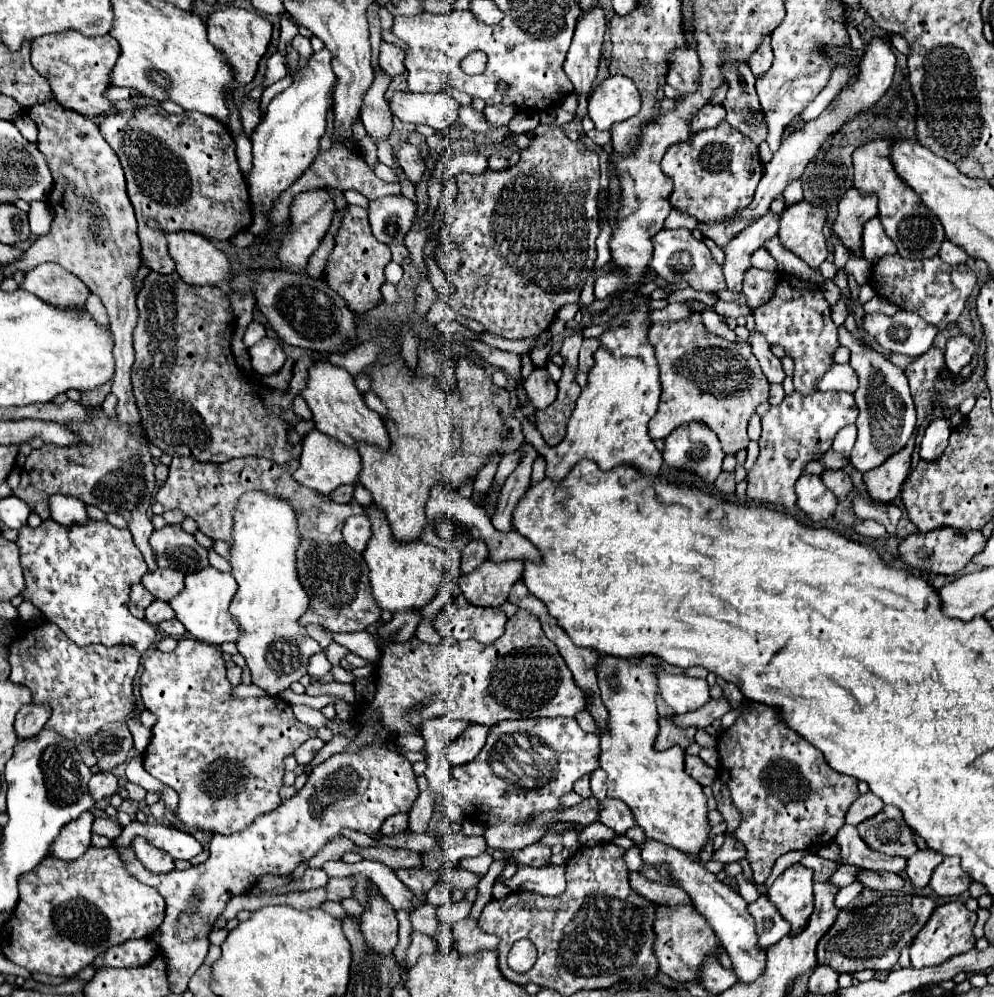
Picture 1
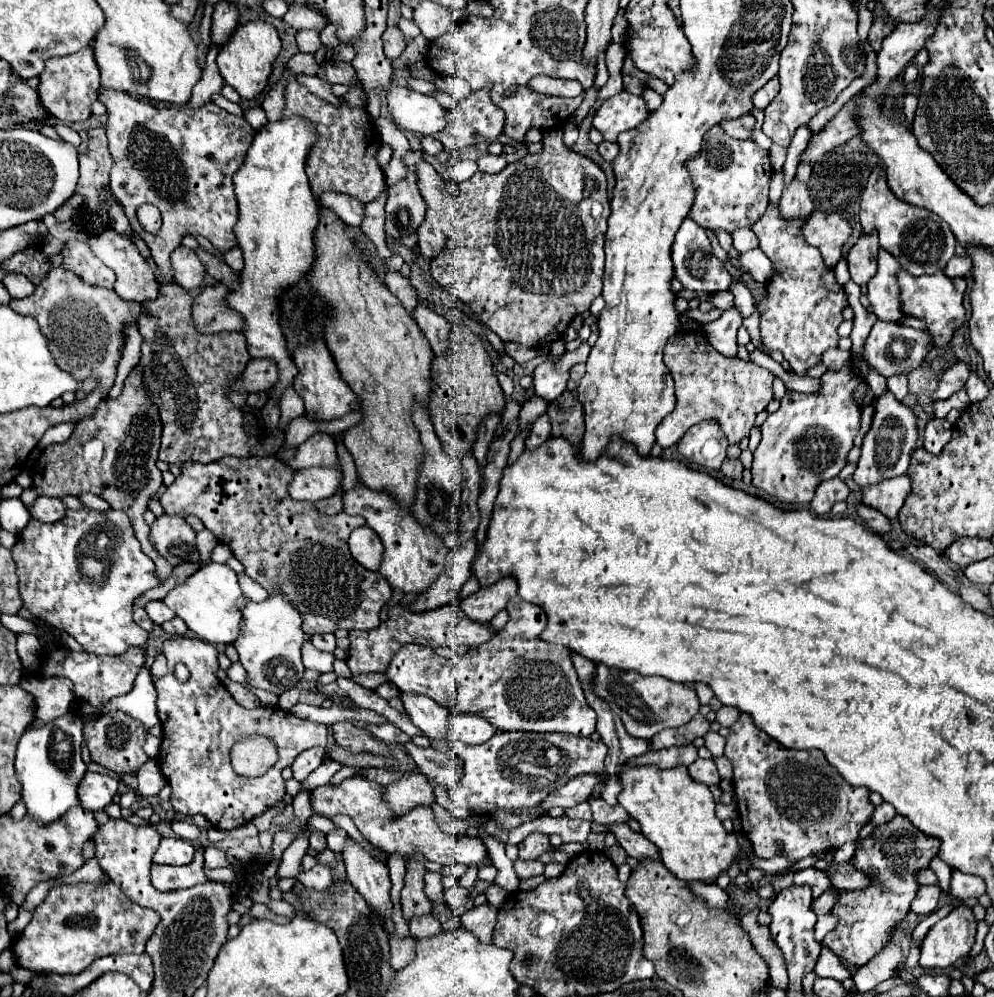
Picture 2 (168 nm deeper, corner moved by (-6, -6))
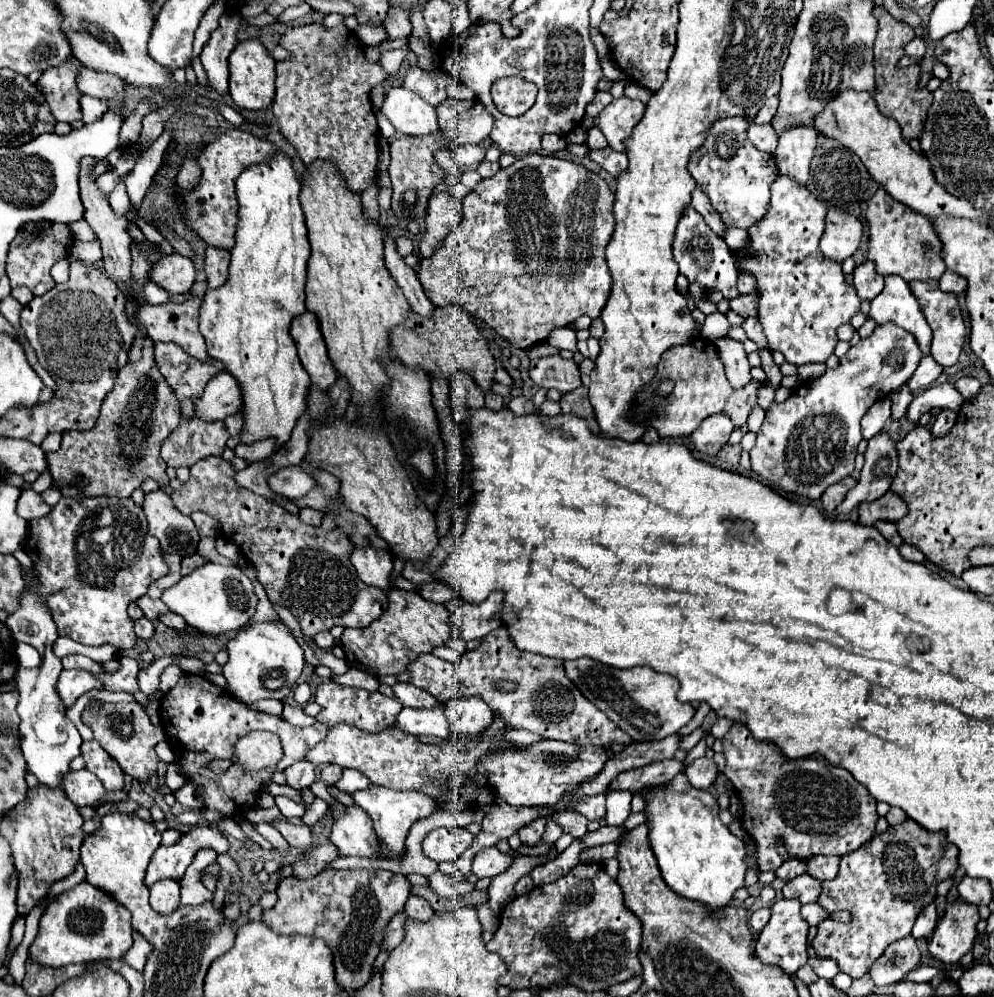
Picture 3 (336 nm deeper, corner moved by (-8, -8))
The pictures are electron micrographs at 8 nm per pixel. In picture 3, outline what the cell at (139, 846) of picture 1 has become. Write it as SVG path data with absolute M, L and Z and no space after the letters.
M157 881L149 887L149 903L159 913L171 913L179 905L181 881Z

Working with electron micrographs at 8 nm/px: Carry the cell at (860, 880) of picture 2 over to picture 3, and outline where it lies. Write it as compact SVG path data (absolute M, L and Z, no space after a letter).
M817 855L807 859L807 873L811 877L817 877L819 881L831 881L839 873L839 863L841 863L841 857Z

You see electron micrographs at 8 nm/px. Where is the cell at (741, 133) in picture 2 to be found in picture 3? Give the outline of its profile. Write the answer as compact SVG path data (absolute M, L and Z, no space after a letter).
M749 123L749 129L747 129L747 135L751 139L751 143L761 149L761 151L769 151L769 153L775 153L777 149L777 139L775 139L775 133L771 129L771 125L757 125L757 123Z

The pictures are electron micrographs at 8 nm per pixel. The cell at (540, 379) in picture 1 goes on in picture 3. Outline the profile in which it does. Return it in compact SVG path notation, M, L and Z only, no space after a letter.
M559 355L531 361L529 375L539 387L557 389L561 393L569 393L581 385L581 373L577 369L577 363L573 359L563 359Z

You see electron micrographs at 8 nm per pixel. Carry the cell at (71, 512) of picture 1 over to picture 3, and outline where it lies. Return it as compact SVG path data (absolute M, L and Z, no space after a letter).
M23 489L19 503L17 503L17 513L23 519L31 521L31 519L37 519L37 517L45 517L49 511L51 511L51 505L47 505L41 499L41 495L37 495L33 489Z

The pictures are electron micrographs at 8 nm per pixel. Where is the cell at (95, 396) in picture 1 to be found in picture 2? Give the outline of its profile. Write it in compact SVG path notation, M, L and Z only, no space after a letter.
M61 423L61 425L51 427L51 429L43 435L43 439L41 439L39 447L41 447L41 449L45 449L47 445L51 445L51 443L61 443L61 441L65 441L65 439L71 435L73 427L75 427L75 425L69 425L69 423L65 423L65 425Z

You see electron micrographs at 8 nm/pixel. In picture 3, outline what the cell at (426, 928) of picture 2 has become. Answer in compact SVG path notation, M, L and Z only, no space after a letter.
M411 895L405 903L405 913L413 919L413 921L429 921L433 917L433 909L429 905L429 901L423 901L423 897L417 897L417 895Z

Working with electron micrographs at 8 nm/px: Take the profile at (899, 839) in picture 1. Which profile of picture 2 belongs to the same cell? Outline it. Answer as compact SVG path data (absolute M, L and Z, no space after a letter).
M903 815L879 825L867 839L857 843L857 849L851 857L851 863L857 871L865 873L871 879L871 885L857 891L839 891L837 903L831 909L831 915L839 917L839 923L833 931L825 935L821 945L835 951L845 963L861 967L877 955L893 937L897 925L905 919L911 901L919 891L915 873L929 867L931 859L937 857L941 841L921 833L911 821Z

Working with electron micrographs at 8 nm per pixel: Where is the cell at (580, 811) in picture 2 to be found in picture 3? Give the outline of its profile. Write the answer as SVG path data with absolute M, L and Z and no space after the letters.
M575 809L555 811L555 813L551 815L551 819L553 819L557 825L561 825L563 831L571 833L573 837L583 837L583 835L587 833L587 819L585 819L581 813L577 813Z

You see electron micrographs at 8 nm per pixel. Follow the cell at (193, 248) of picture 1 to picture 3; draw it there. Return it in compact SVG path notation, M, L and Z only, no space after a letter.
M177 253L163 255L163 259L153 265L149 277L169 293L187 295L195 283L195 265Z

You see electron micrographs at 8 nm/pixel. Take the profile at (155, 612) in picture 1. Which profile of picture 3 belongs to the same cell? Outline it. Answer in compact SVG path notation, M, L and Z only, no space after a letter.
M145 595L145 597L139 597L139 599L137 599L137 605L143 609L145 617L149 617L149 619L159 619L161 615L165 615L165 613L169 611L161 599L153 601L153 599L147 597L147 595Z

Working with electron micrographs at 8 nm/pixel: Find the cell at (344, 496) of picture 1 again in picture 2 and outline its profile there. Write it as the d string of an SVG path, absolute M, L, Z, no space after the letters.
M341 493L337 495L331 495L327 499L321 499L315 503L315 509L325 513L325 515L335 515L335 513L341 513L343 511L343 499L341 499Z

